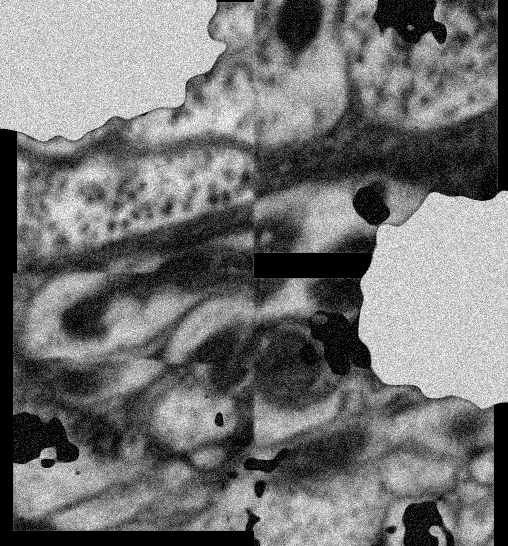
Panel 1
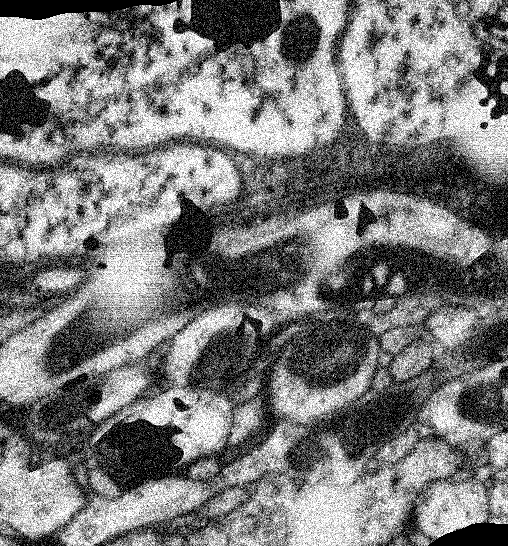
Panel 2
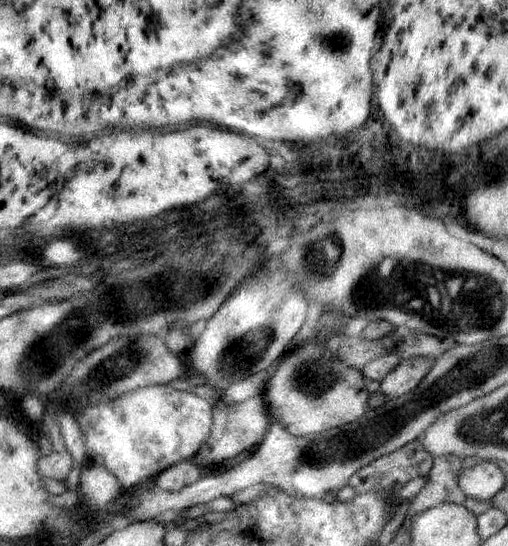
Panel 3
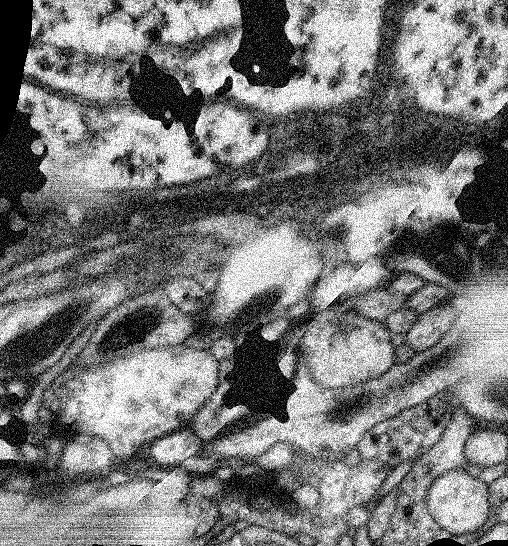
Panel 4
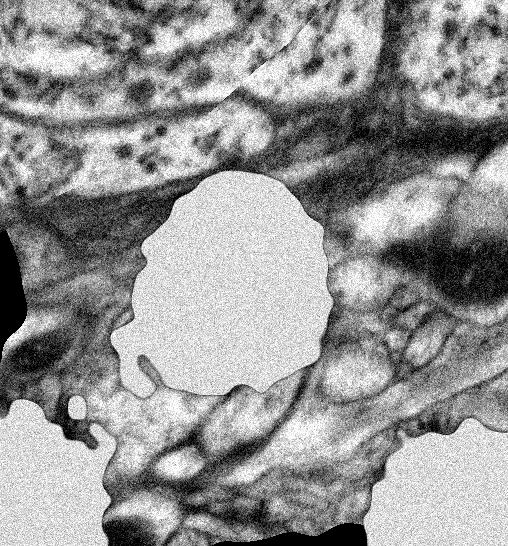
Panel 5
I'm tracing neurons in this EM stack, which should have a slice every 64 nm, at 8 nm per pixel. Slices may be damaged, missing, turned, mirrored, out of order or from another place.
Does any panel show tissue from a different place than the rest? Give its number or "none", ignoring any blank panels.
none

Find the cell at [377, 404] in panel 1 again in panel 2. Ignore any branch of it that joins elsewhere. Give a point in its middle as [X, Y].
[414, 359]

